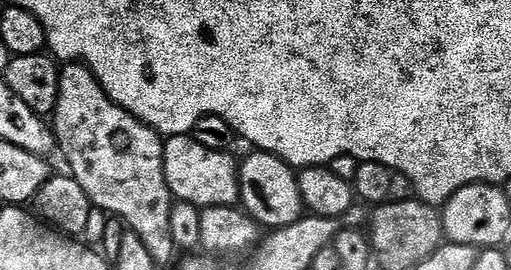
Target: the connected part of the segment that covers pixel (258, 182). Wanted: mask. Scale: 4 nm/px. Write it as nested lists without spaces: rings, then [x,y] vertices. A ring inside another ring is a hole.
[[[249,152],[245,161],[238,165],[240,175],[240,199],[239,204],[245,213],[256,222],[257,225],[268,231],[285,229],[300,218],[305,216],[306,210],[302,203],[302,191],[298,191],[298,173],[291,165],[287,165],[278,155]]]

